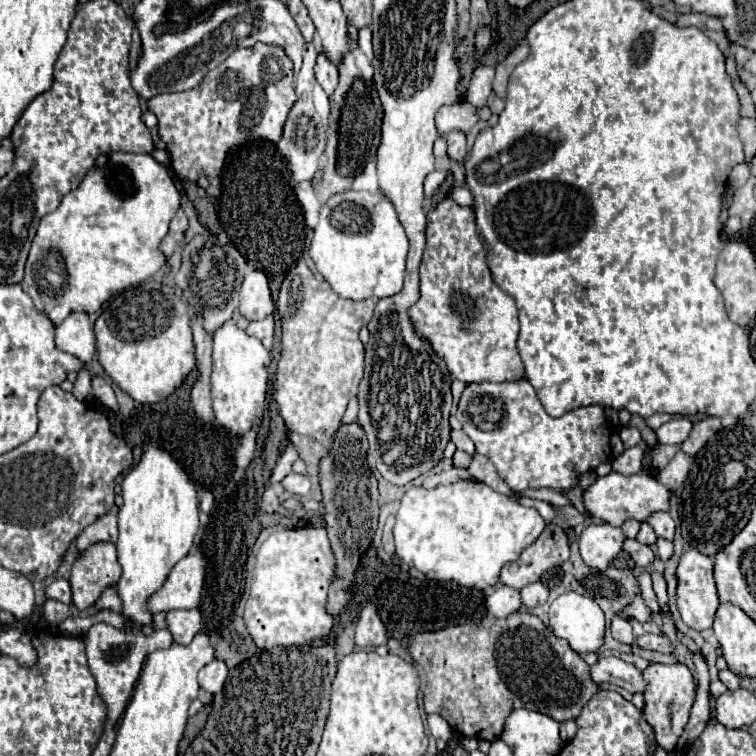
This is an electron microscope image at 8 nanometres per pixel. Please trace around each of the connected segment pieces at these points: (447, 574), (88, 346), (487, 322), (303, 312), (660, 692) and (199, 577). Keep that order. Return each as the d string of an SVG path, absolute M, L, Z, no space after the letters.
M466 479L450 485L440 485L434 489L424 489L420 483L416 483L402 497L400 509L396 513L394 541L396 555L410 567L424 573L426 577L440 581L456 581L462 587L484 591L500 581L500 569L506 563L516 561L522 549L526 549L540 537L544 527L546 521L534 507L520 505L518 501L512 501L510 497L496 493L486 483Z
M72 313L56 325L56 347L80 359L82 365L90 363L96 353L96 337L86 313Z
M444 199L428 211L426 221L420 299L408 311L412 323L446 361L454 379L462 383L522 379L524 365L516 349L518 307L516 301L496 285L488 269L486 247L476 229L474 209Z
M300 261L292 267L280 287L278 313L282 319L282 349L276 371L276 403L280 417L290 433L306 435L320 443L328 443L340 427L340 419L346 405L358 393L358 383L364 373L364 345L358 339L358 331L370 321L374 301L348 301L338 297L326 281L318 281L308 265Z
M652 663L644 671L644 679L648 681L648 689L644 693L644 699L646 699L644 717L652 725L658 745L664 747L666 751L672 751L676 747L686 723L688 723L690 709L692 709L692 703L694 703L696 685L694 685L692 673L684 663L674 663L674 665Z
M190 553L176 563L164 587L150 599L148 607L152 613L174 611L174 609L194 609L202 601L202 591L206 583L208 559L200 553Z

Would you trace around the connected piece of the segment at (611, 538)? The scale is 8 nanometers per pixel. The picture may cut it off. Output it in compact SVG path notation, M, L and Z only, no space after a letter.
M590 525L580 535L580 555L584 563L596 571L606 571L622 551L624 535L614 525Z

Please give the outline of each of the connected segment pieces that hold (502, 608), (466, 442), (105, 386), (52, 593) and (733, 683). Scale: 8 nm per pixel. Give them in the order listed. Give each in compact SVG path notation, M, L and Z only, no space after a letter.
M500 583L492 593L488 593L488 599L486 599L486 609L494 617L508 617L510 613L518 611L520 605L522 605L520 591L504 583Z
M452 429L452 433L450 433L450 441L458 447L458 449L462 449L462 451L466 451L466 453L474 453L474 443L472 443L472 439L464 433L464 431L454 431Z
M94 375L94 377L92 377L92 389L94 389L94 395L96 395L108 409L112 409L112 411L118 409L116 397L114 397L114 391L112 391L110 383L106 383L102 377Z
M54 579L46 587L46 599L56 599L56 601L62 601L62 603L70 603L72 601L70 583L66 579Z
M730 669L720 671L720 681L722 681L728 689L738 689L738 687L740 687L740 677L738 677L734 671L730 671Z

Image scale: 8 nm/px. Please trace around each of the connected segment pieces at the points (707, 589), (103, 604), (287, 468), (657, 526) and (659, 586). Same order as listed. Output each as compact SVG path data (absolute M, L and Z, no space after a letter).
M690 549L682 555L678 571L676 571L676 575L678 575L678 611L680 611L680 617L688 627L692 627L696 631L704 631L704 629L712 627L716 609L720 605L716 583L714 583L714 577L712 577L712 565L714 565L712 557L702 555L696 549Z
M106 589L102 593L102 597L96 601L96 609L106 609L106 607L112 609L112 611L116 611L116 613L120 613L122 605L120 605L120 599L116 595L116 589Z
M292 445L286 447L286 451L280 455L278 459L278 465L274 467L272 471L272 477L270 477L270 483L280 483L288 473L292 473L292 463L298 459L298 453Z
M664 511L654 513L654 515L648 519L648 523L654 527L656 535L662 535L662 537L664 537L664 539L668 539L668 541L672 541L672 539L674 539L676 525L674 525L674 521L672 521L672 517L670 517L668 513L664 513Z
M654 572L651 575L651 578L653 590L656 593L658 603L660 604L661 609L664 609L664 611L668 611L669 605L668 605L668 595L665 580L658 572Z

